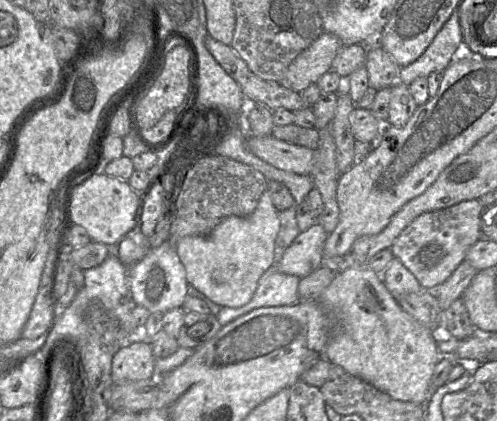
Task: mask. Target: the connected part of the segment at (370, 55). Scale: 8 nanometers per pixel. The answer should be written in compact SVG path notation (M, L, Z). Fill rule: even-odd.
M381 46L368 49L365 66L369 87L377 91L395 84L402 68Z

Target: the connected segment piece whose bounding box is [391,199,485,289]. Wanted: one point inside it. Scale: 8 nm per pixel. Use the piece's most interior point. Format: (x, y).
(431, 247)

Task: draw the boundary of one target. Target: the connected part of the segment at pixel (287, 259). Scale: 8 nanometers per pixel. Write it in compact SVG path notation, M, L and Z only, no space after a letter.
M318 222L306 231L300 232L277 263L278 269L284 274L299 278L311 274L321 266L328 235Z

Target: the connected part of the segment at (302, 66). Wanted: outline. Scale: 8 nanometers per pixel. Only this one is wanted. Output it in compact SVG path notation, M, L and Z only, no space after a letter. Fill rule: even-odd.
M323 32L291 62L279 83L302 93L311 84L316 84L323 74L330 71L332 61L342 46L339 37Z

